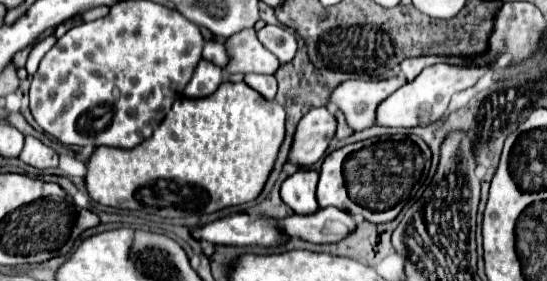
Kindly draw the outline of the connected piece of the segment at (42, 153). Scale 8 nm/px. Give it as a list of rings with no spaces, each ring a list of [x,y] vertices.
[[[25,137],[25,147],[19,159],[35,169],[49,169],[49,167],[57,167],[59,163],[59,155],[35,137]]]

